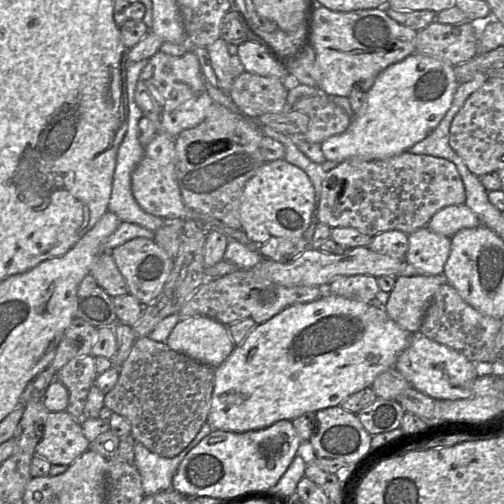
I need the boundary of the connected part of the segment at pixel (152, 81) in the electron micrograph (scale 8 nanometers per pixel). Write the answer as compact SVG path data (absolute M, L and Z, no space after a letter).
M158 51L140 72L134 93L135 102L143 115L153 122L157 132L175 138L183 130L200 124L213 103L204 79L199 60L193 52L171 56Z

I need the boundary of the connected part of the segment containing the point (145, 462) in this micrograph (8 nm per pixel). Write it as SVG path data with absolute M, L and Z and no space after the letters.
M206 421L184 450L172 458L166 458L153 453L141 442L135 440L134 465L141 476L145 495L153 495L172 488L172 478L181 461L211 431L212 427Z

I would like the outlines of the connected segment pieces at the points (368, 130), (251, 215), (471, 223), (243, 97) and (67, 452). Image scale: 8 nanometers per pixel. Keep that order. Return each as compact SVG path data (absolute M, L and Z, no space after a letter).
M420 53L409 55L377 75L374 84L366 92L366 101L355 113L348 128L342 134L333 135L323 141L320 144L321 151L327 160L337 163L351 158L382 160L406 152L438 126L452 104L458 85L453 65Z
M278 159L261 165L246 182L240 198L240 221L248 238L263 244L271 238L302 237L316 209L314 186L299 167Z
M450 205L434 214L426 225L432 232L453 237L459 230L481 225L480 219L465 205Z
M244 71L233 81L229 96L246 116L258 118L284 111L288 89L281 79Z
M66 410L49 412L35 454L52 465L69 466L89 447L90 442L83 434L80 419L75 419Z

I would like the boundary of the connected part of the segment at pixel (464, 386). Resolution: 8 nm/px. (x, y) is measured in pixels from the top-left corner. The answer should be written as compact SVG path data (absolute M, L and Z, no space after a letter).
M420 331L412 333L409 345L397 358L395 369L412 387L439 400L469 398L473 383L481 371L477 364L461 352L426 337Z

